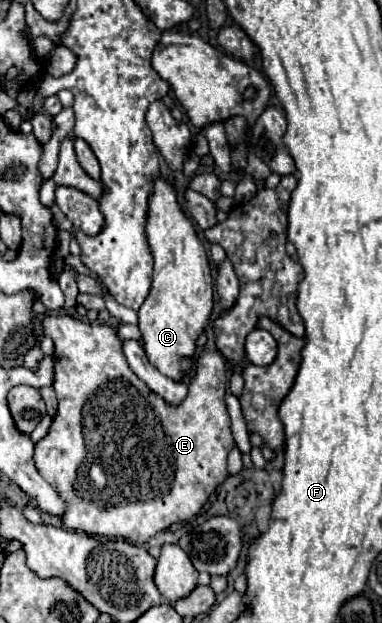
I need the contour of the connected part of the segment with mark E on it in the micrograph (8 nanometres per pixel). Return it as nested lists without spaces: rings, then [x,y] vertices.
[[[47,313],[45,319],[43,319],[43,333],[47,337],[51,337],[53,343],[55,343],[53,389],[55,389],[57,399],[59,399],[59,409],[57,409],[57,415],[53,419],[53,425],[51,425],[49,433],[35,445],[35,465],[37,465],[37,471],[41,473],[41,477],[59,493],[59,497],[65,503],[65,513],[61,515],[63,525],[67,529],[83,531],[83,533],[93,535],[93,537],[109,537],[109,539],[121,537],[121,539],[125,539],[133,545],[145,545],[155,533],[167,529],[173,523],[183,523],[183,521],[191,519],[193,515],[197,515],[201,511],[203,503],[209,499],[209,495],[227,479],[227,475],[229,475],[227,453],[235,445],[233,437],[231,437],[231,429],[229,429],[229,415],[227,415],[227,409],[225,409],[225,403],[223,403],[225,387],[227,387],[227,369],[225,369],[225,361],[223,361],[221,353],[205,349],[197,355],[195,375],[189,381],[187,397],[183,399],[183,403],[171,405],[163,397],[153,393],[139,377],[133,375],[133,371],[125,363],[125,357],[121,355],[121,341],[119,341],[113,327],[103,325],[103,323],[85,323],[85,321],[81,321],[81,319],[77,319],[69,313],[59,313],[59,315],[49,315]]]

